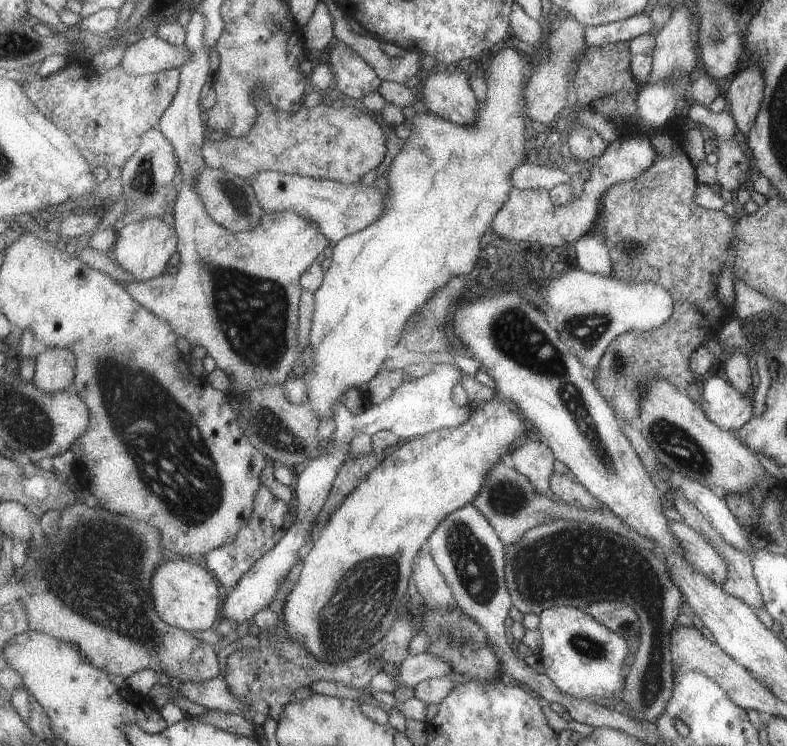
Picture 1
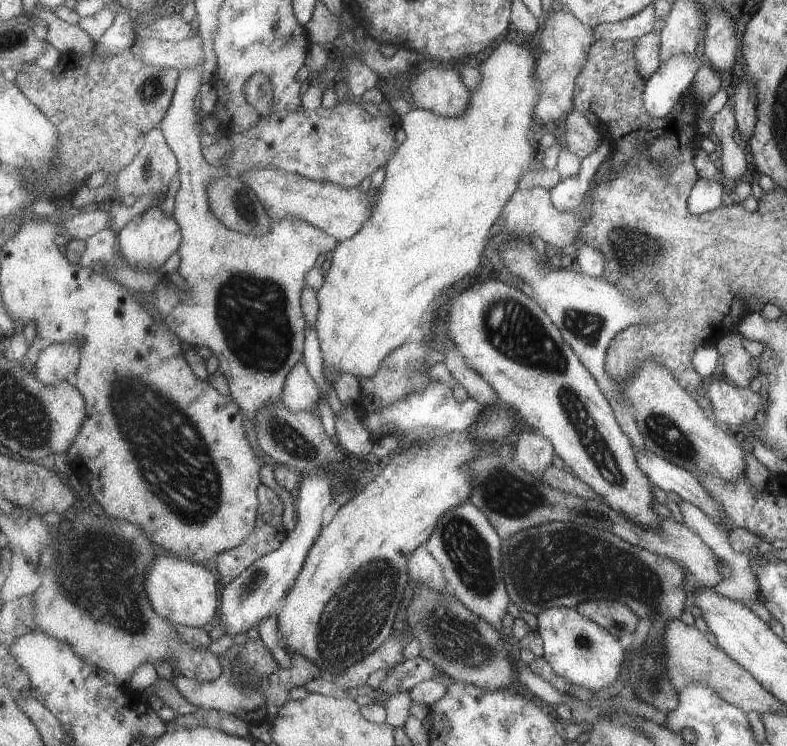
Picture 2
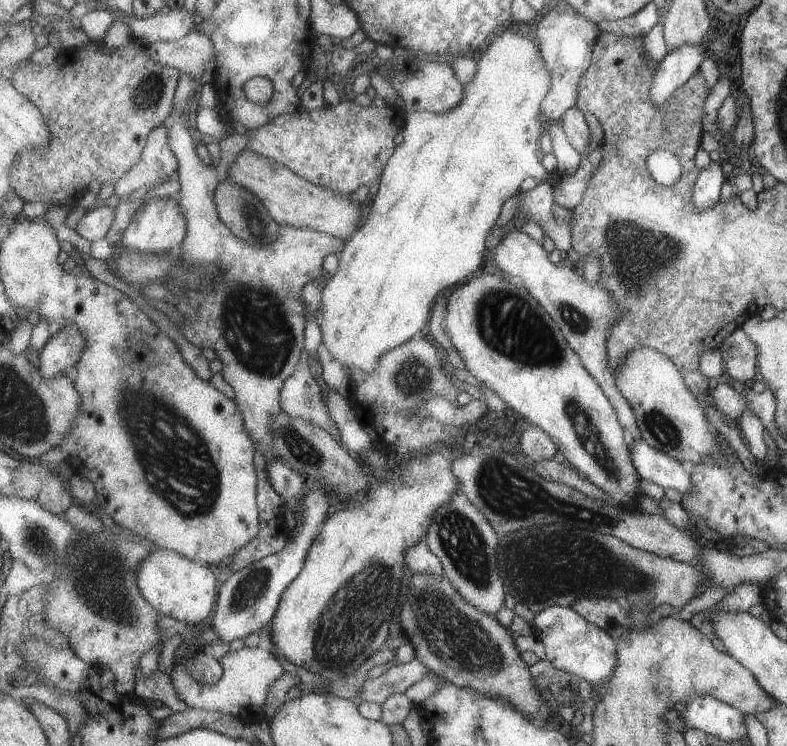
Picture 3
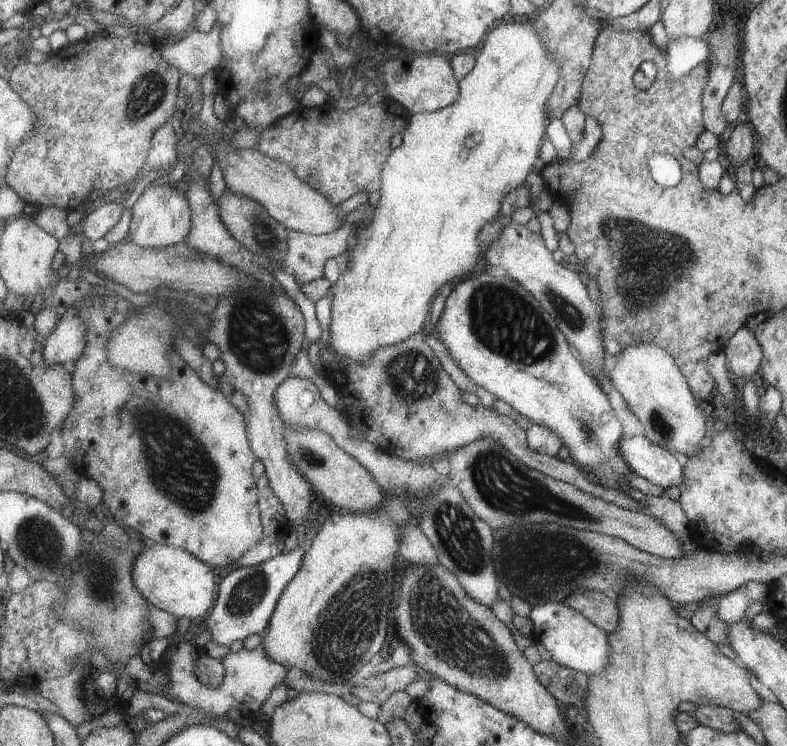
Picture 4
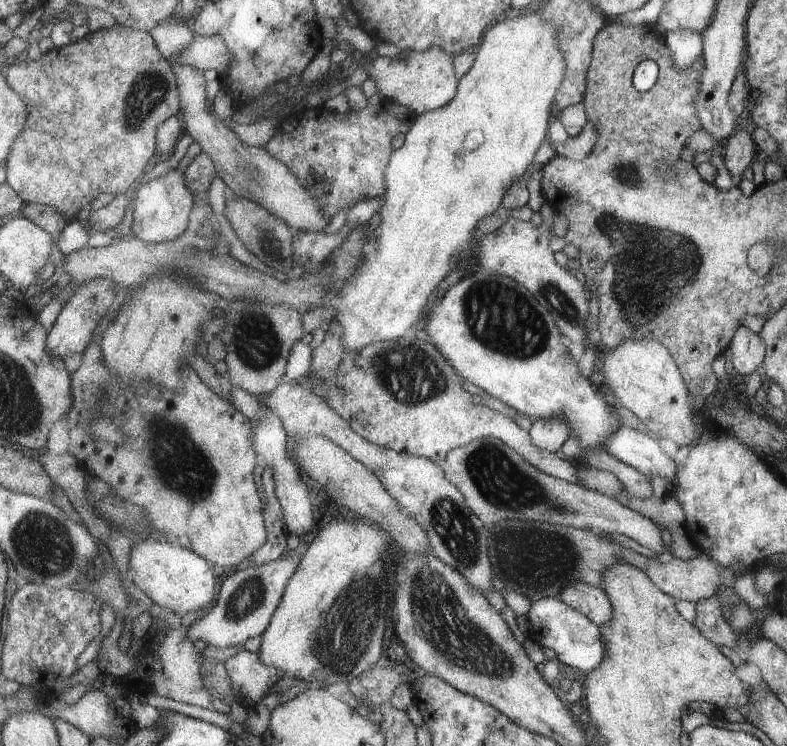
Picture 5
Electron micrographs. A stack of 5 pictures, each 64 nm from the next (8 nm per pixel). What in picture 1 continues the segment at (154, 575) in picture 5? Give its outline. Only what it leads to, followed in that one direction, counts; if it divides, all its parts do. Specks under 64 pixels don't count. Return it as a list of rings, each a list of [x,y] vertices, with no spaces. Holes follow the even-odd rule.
[[[171,556],[155,574],[155,602],[163,620],[175,628],[187,632],[211,630],[215,620],[221,616],[221,586],[215,574],[209,574],[199,562],[191,558]]]

